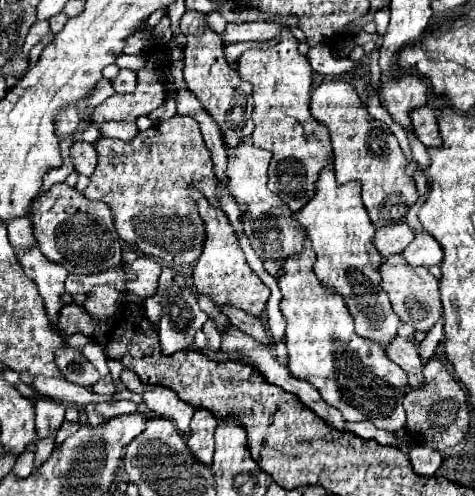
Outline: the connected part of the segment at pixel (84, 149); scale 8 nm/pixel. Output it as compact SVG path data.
M78 139L72 147L70 147L70 159L74 163L74 169L80 173L80 175L86 175L90 177L92 171L96 169L96 149L92 143L86 143L82 139Z

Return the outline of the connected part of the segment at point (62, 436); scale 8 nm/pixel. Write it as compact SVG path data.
M64 421L57 433L55 445L59 446L61 443L65 441L66 438L73 435L81 426L82 425L79 421L74 423Z

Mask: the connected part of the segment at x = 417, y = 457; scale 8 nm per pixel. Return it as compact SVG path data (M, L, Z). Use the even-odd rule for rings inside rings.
M418 445L418 447L410 449L410 461L412 461L412 467L418 475L432 477L436 473L436 469L440 467L440 463L442 463L442 455L436 453L434 449Z

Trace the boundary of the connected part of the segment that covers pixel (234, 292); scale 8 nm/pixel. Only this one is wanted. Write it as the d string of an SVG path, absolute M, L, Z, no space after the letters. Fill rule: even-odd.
M190 189L192 197L196 199L196 205L200 209L200 217L206 223L206 243L204 243L204 251L200 255L200 259L194 265L194 285L198 289L200 295L210 297L216 307L236 307L246 311L248 315L260 317L262 311L266 309L266 301L270 297L270 289L258 279L258 275L250 269L250 265L244 259L244 253L238 245L238 237L232 229L232 225L228 223L226 215L222 209L214 209L200 191Z

